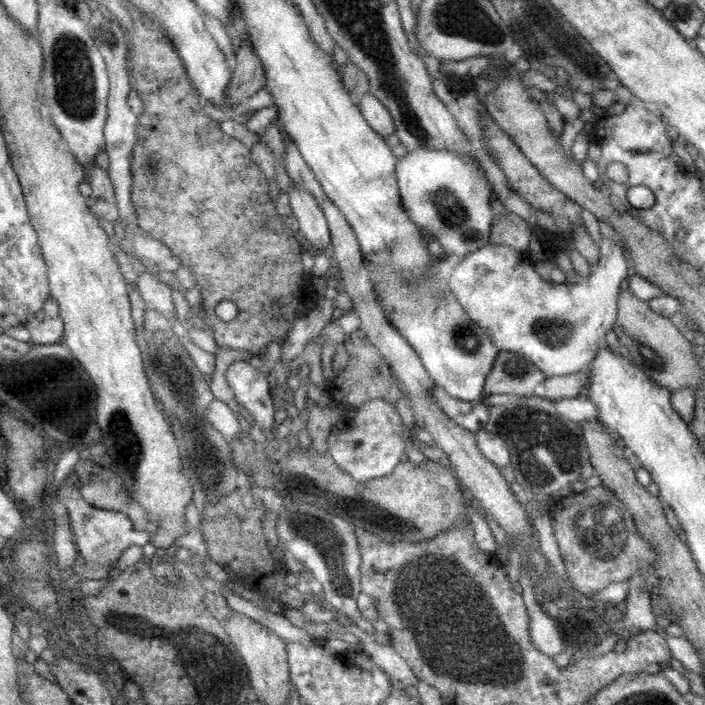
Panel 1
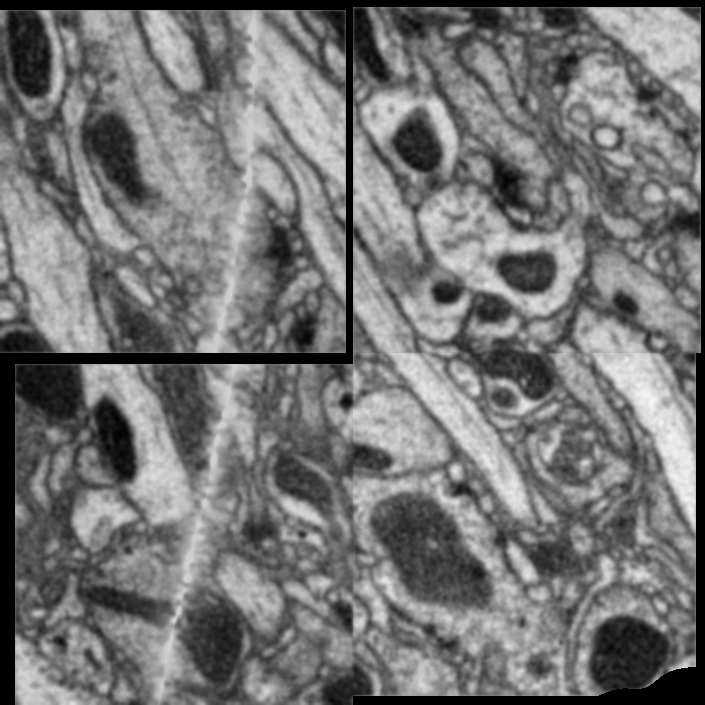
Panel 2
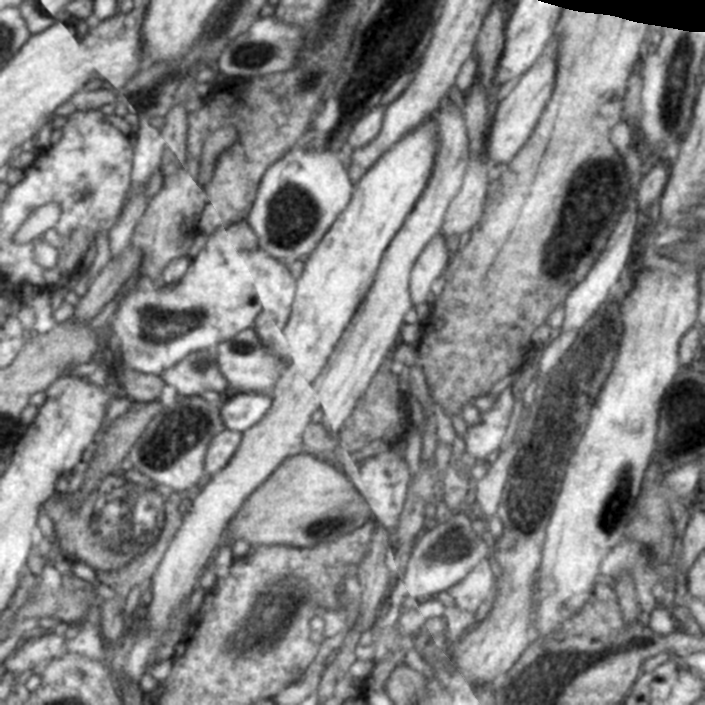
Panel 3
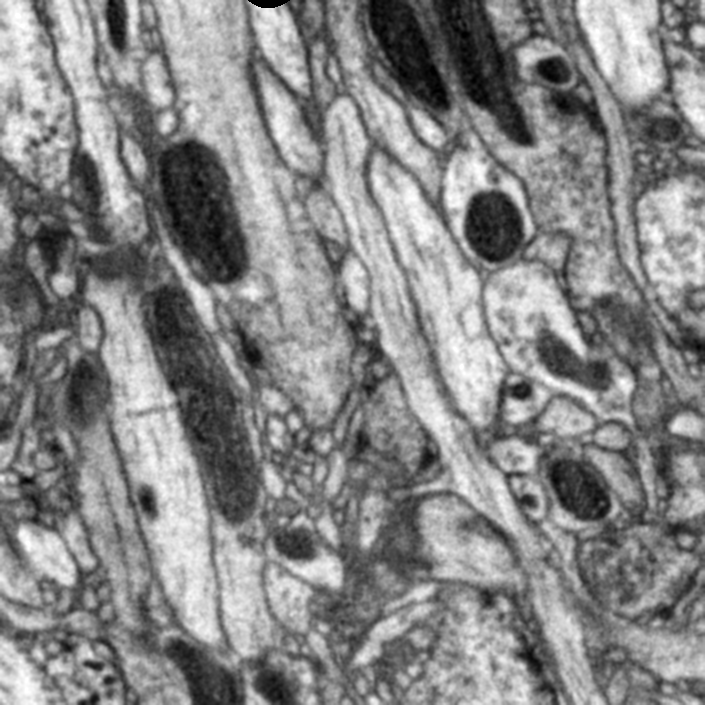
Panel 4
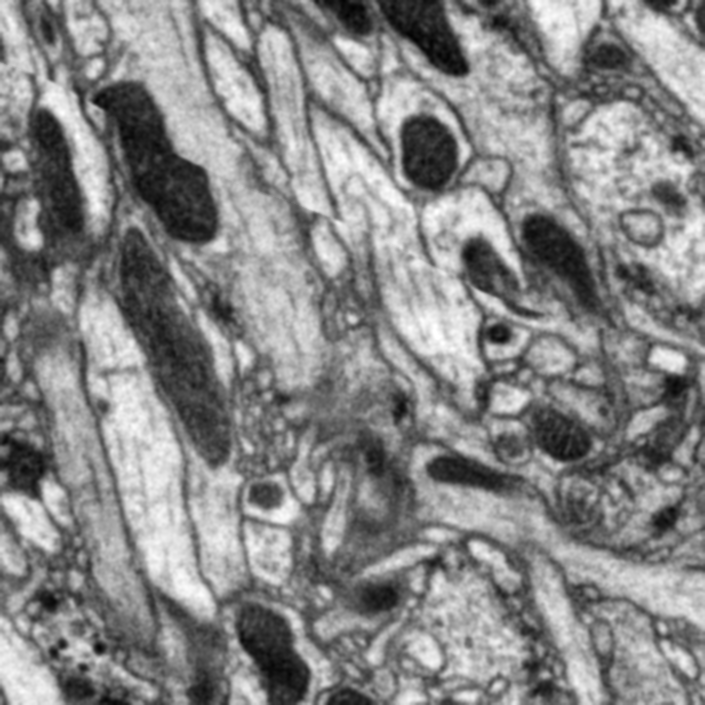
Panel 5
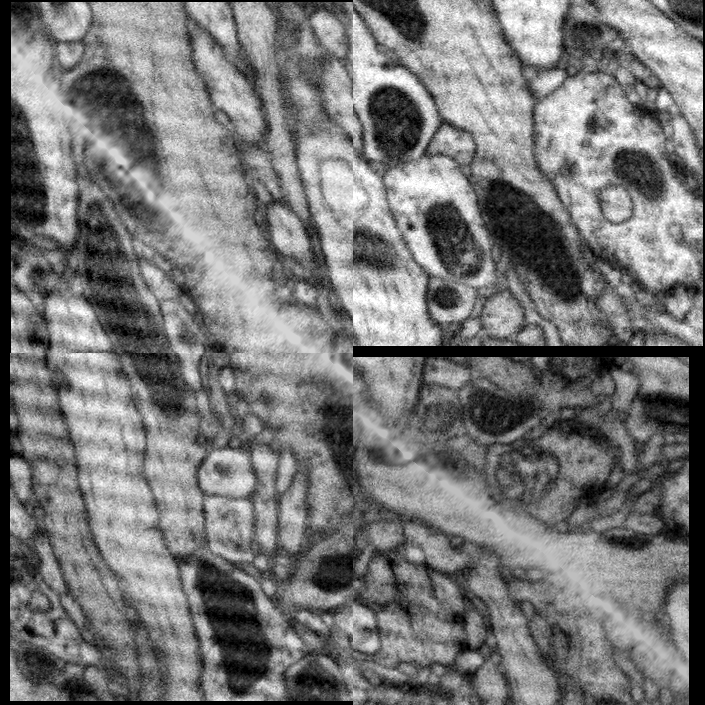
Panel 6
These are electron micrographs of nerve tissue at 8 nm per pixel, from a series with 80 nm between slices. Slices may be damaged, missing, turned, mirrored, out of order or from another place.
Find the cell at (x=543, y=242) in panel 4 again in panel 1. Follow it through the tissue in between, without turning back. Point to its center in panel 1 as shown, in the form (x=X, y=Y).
(x=510, y=230)

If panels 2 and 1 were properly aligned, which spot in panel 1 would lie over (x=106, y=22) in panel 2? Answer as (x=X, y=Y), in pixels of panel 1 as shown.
(x=149, y=46)

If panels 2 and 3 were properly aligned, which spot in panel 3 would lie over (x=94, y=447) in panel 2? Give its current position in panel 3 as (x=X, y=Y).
(x=638, y=496)

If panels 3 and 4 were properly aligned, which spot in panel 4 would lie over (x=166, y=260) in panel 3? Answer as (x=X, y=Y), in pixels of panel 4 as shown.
(x=596, y=308)

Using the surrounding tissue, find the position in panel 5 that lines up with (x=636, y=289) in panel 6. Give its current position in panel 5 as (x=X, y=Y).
(x=668, y=316)

